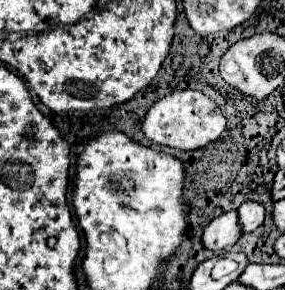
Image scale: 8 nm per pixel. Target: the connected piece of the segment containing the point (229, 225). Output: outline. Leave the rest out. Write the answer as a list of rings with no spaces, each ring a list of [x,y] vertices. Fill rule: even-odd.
[[[228,211],[228,213],[212,219],[204,227],[202,243],[206,249],[222,251],[226,247],[232,247],[240,239],[240,235],[242,235],[242,225],[238,223],[238,213]]]

